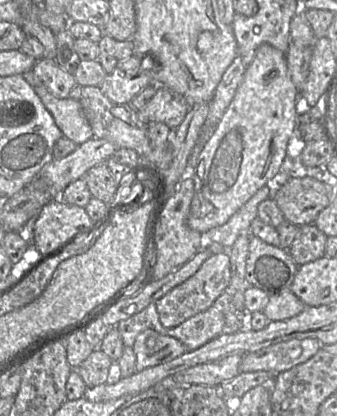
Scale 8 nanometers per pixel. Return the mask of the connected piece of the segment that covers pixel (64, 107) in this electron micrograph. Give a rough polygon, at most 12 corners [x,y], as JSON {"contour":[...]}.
{"contour":[[32,70],[22,76],[63,136],[77,145],[94,137],[79,101],[56,98]]}

